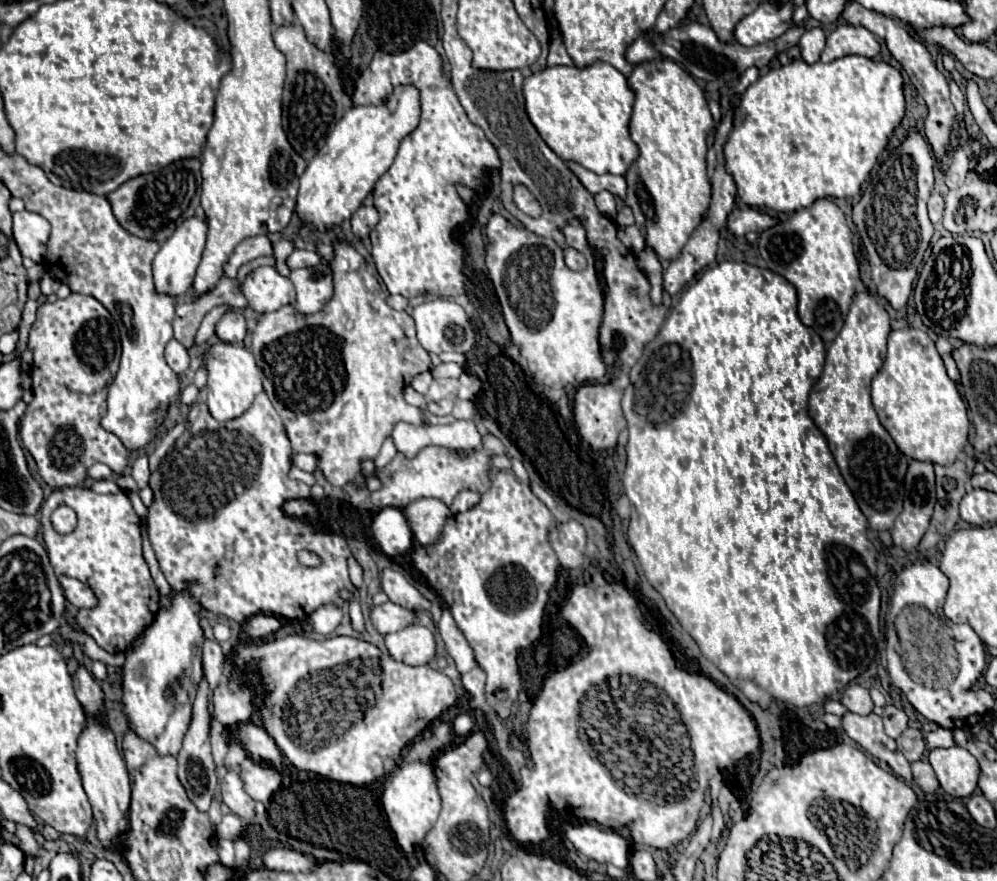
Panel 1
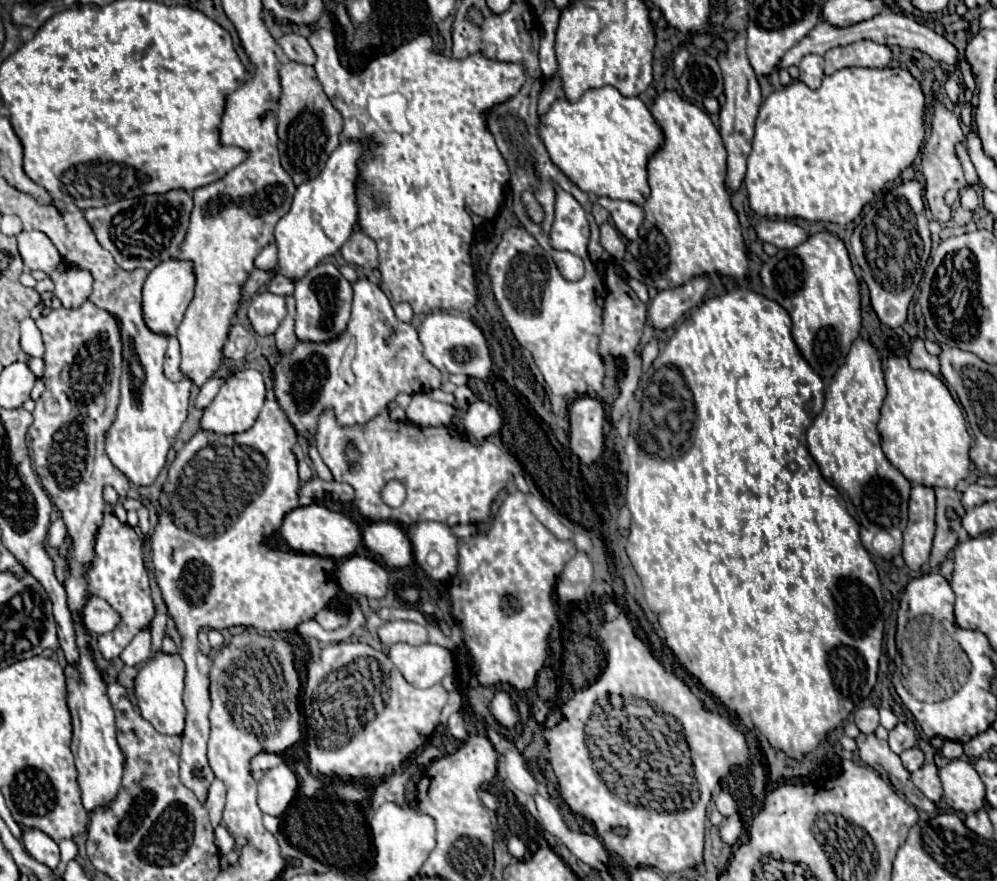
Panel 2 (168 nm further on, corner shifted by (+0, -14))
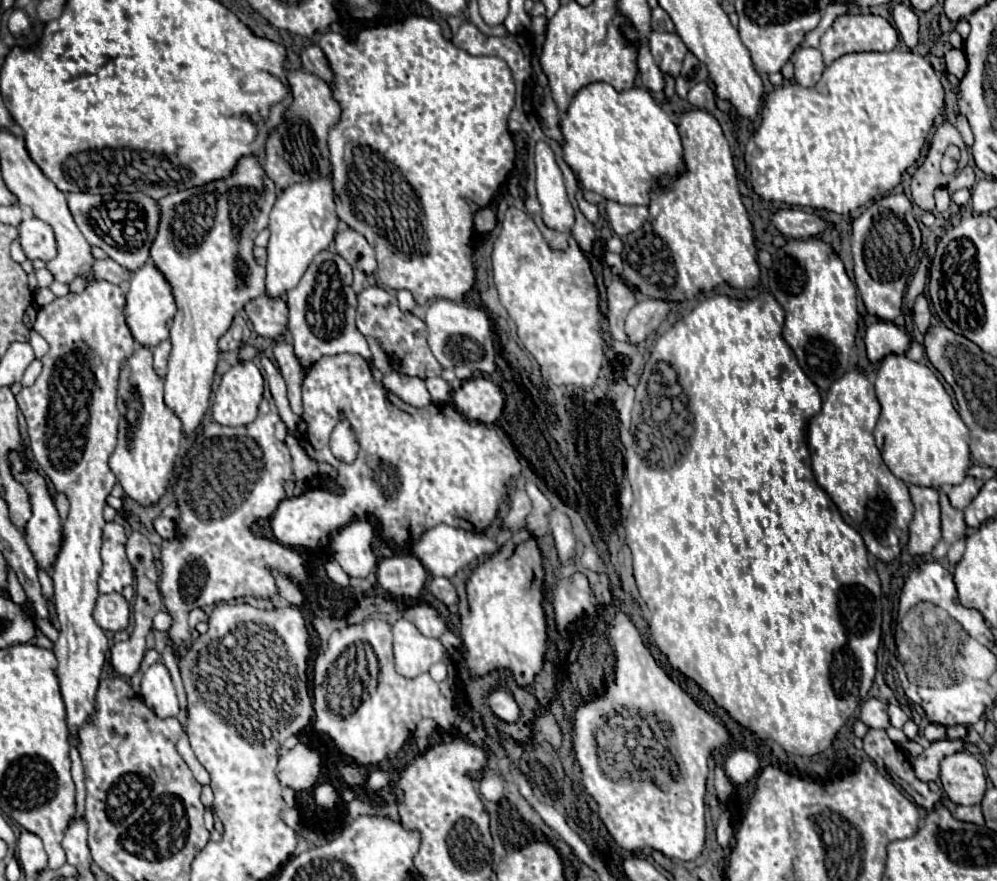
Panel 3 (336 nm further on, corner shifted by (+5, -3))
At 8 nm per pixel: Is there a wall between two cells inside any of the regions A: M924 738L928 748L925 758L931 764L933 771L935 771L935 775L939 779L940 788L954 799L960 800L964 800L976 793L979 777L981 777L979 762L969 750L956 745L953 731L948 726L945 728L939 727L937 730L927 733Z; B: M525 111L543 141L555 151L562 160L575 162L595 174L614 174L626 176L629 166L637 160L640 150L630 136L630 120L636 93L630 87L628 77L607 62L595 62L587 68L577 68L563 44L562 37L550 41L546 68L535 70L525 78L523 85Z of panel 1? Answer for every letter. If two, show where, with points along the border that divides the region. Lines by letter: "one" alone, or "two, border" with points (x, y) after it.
A: two, border (956, 745), (935, 747), (928, 750)
B: two, border (573, 65), (559, 65), (546, 67)

